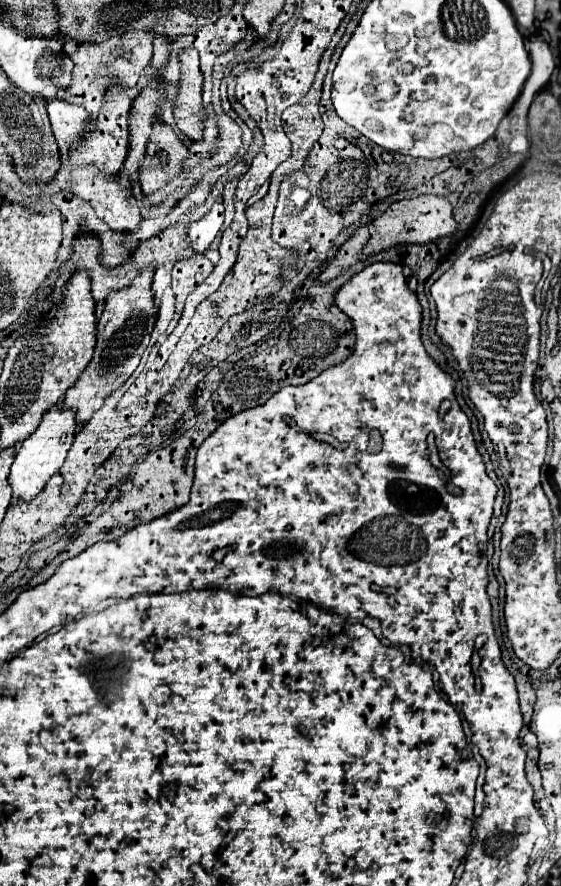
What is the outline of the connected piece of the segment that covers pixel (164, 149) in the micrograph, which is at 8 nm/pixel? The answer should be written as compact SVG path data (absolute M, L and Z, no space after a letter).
M155 120L147 144L147 156L141 164L141 190L145 196L155 194L177 178L189 156L187 146L173 134L165 122Z

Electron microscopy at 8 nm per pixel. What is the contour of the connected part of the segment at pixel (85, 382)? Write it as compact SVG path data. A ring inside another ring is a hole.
M143 268L129 288L113 292L105 302L103 316L97 322L97 344L93 358L85 368L85 372L75 382L75 386L67 390L63 400L65 410L75 408L75 420L79 428L91 420L91 416L103 406L105 398L117 388L121 388L125 380L133 374L133 370L139 366L139 360L149 344L149 336L155 326L151 280L153 280L153 270Z

